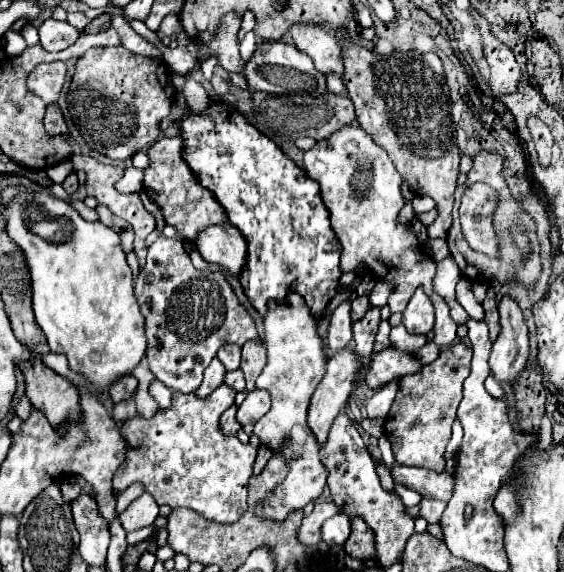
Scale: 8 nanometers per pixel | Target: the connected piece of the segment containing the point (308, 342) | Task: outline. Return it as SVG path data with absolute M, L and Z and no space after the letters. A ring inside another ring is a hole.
M295 292L289 294L285 304L267 312L263 340L267 346L267 366L257 378L257 388L267 390L273 404L271 410L255 424L255 436L259 436L261 444L271 448L273 454L285 456L289 474L279 488L267 495L267 502L257 508L257 514L283 520L291 510L305 508L311 500L317 500L327 484L329 470L321 462L321 446L307 424L307 408L317 384L327 372L329 358L323 338L317 332L317 322Z

